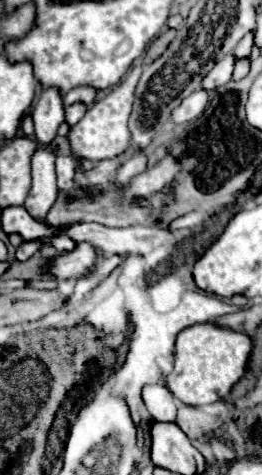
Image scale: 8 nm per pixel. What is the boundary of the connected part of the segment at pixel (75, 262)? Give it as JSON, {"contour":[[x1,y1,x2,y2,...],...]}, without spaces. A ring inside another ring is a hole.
{"contour":[[77,243,75,251,61,253,47,271,55,275,57,281,65,281,65,279,77,279,79,275,85,275,87,271,91,271,95,263,97,263,95,247,91,243]]}

